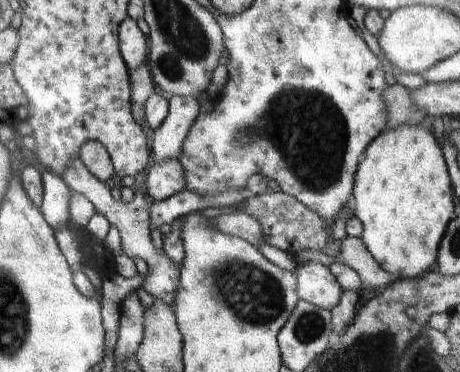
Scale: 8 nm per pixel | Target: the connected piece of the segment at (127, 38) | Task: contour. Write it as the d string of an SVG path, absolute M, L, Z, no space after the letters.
M125 17L119 26L120 51L125 62L130 67L137 68L145 62L148 53L148 38L143 34L137 21Z

